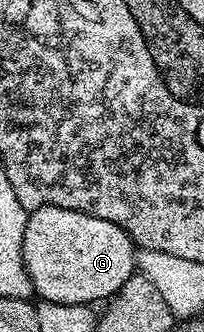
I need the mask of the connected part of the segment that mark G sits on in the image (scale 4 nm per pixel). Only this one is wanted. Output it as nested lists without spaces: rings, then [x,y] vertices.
[[[43,204],[38,210],[28,213],[28,221],[26,222],[26,230],[24,237],[20,243],[22,246],[22,258],[24,259],[24,268],[28,272],[28,277],[32,283],[32,291],[38,297],[41,296],[44,300],[49,300],[49,305],[52,306],[92,306],[95,305],[95,300],[101,302],[107,301],[109,298],[116,295],[124,283],[134,275],[138,268],[138,249],[133,244],[131,238],[126,234],[126,230],[122,230],[114,222],[106,222],[97,216],[91,216],[79,210],[66,210],[62,206],[54,206],[53,204]]]

